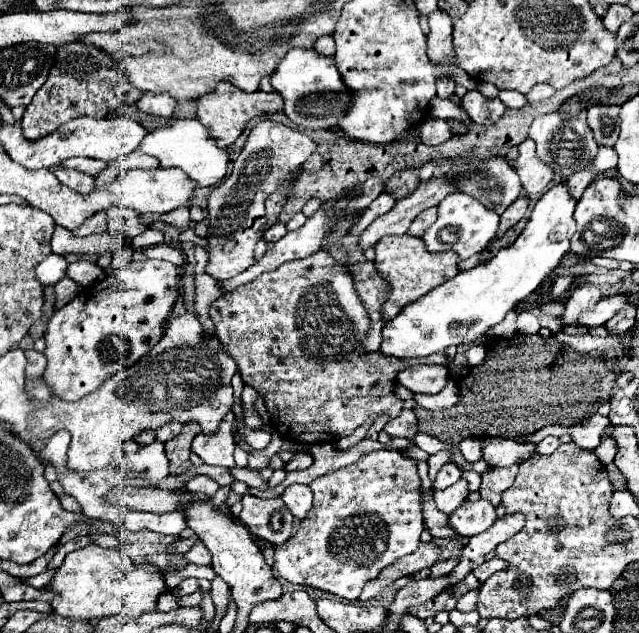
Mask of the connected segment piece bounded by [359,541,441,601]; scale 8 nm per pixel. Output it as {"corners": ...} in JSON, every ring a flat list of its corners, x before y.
{"corners":[[435,541,429,543,421,543,417,547,417,551,413,551,411,555,407,555,405,559,399,559,397,563,391,563,389,567,385,567,375,579,371,579,369,583,365,583,363,591,361,591,361,601,373,599,377,597,387,585,391,585,395,579,405,577,405,575,413,575,421,569,429,569,431,565,435,565,439,561,441,555,441,547]]}

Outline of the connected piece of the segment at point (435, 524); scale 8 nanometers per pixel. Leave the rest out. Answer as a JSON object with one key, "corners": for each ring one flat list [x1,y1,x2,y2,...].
{"corners":[[423,495,423,519,425,519,425,525,433,537,443,537,443,539,455,539,457,537,457,535,453,535,453,531,449,531,449,527,445,527,447,515,435,507,433,497]]}

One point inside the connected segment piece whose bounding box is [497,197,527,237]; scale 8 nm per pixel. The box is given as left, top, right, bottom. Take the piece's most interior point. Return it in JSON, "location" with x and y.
{"location":[516,210]}

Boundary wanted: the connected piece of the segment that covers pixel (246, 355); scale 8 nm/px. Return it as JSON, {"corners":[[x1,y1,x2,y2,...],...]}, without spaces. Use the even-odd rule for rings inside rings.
{"corners":[[325,251,283,263,279,269,263,273,255,281,221,295,211,305,209,315,215,323,221,351,235,359,243,381,265,397,275,431,295,443,311,445,349,435,371,415,389,413,391,417,397,417,403,409,401,399,393,395,397,371,415,363,445,361,445,365,449,365,455,357,455,347,419,359,393,359,381,353,361,355,361,341,367,333,369,317,353,289,351,275,345,275,345,269,329,253,325,255]]}

